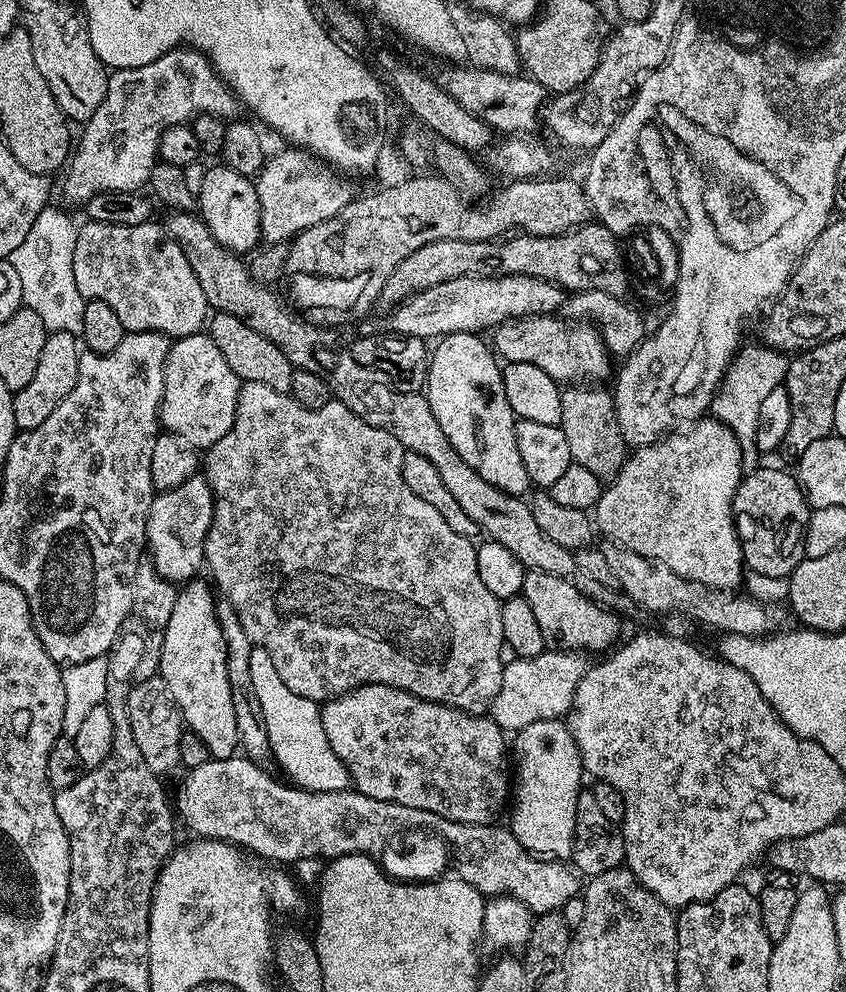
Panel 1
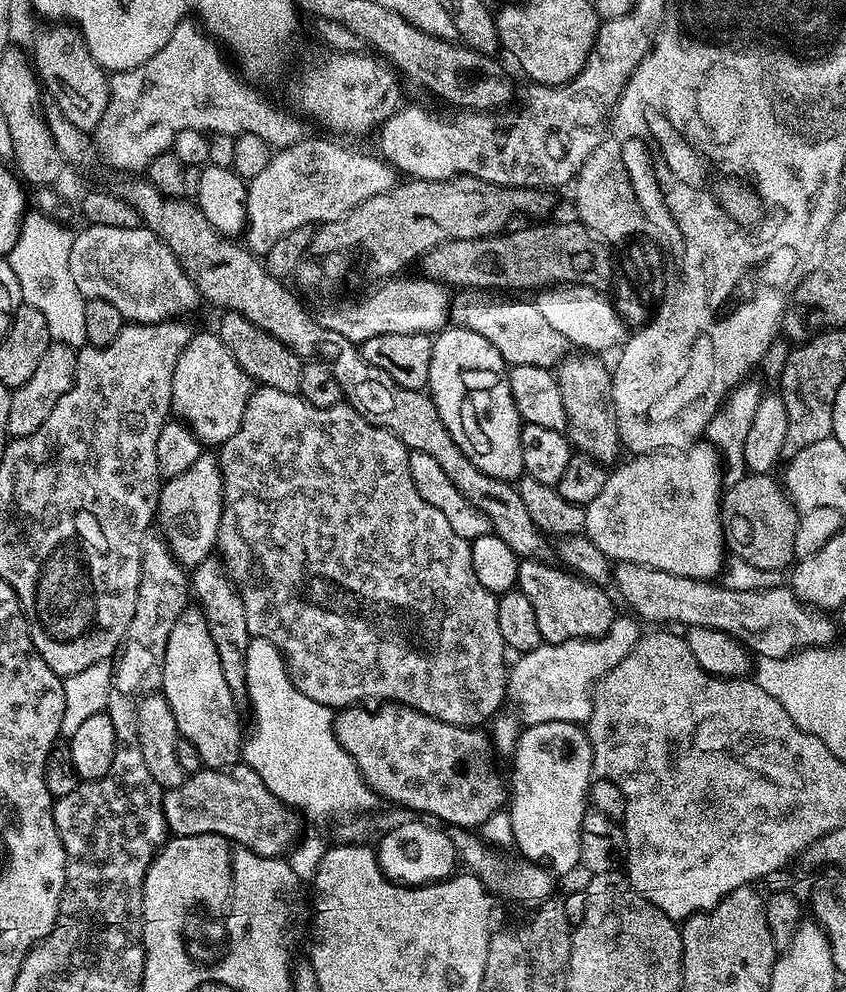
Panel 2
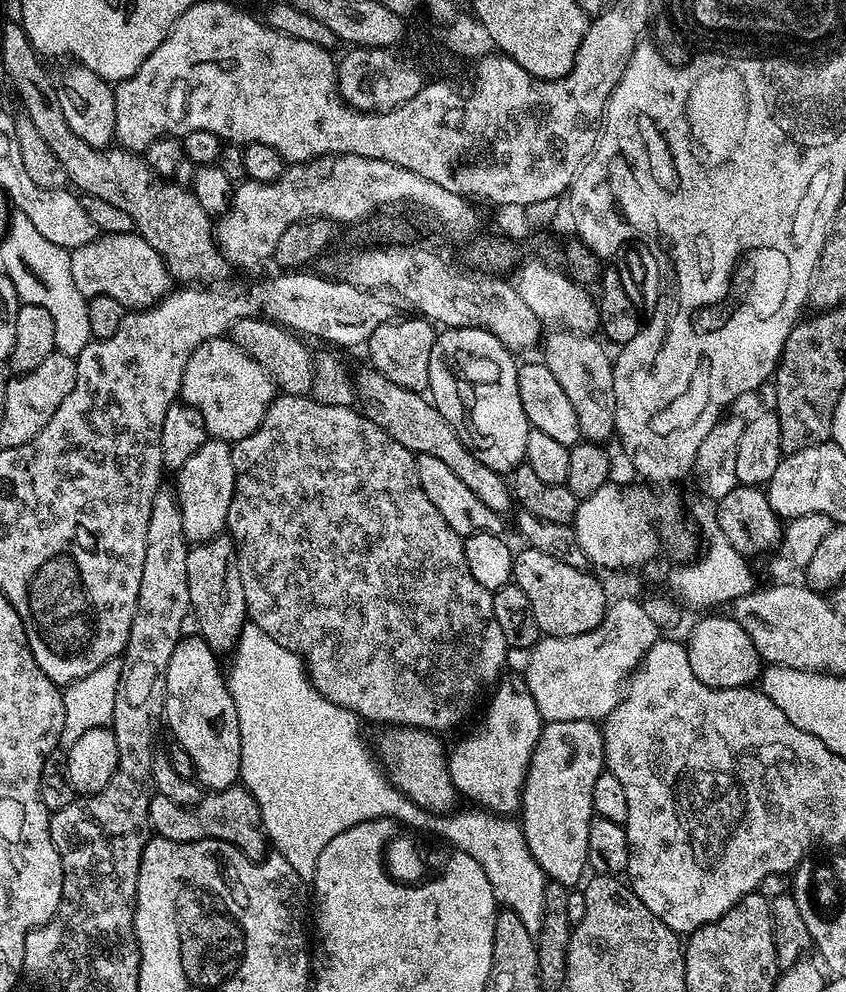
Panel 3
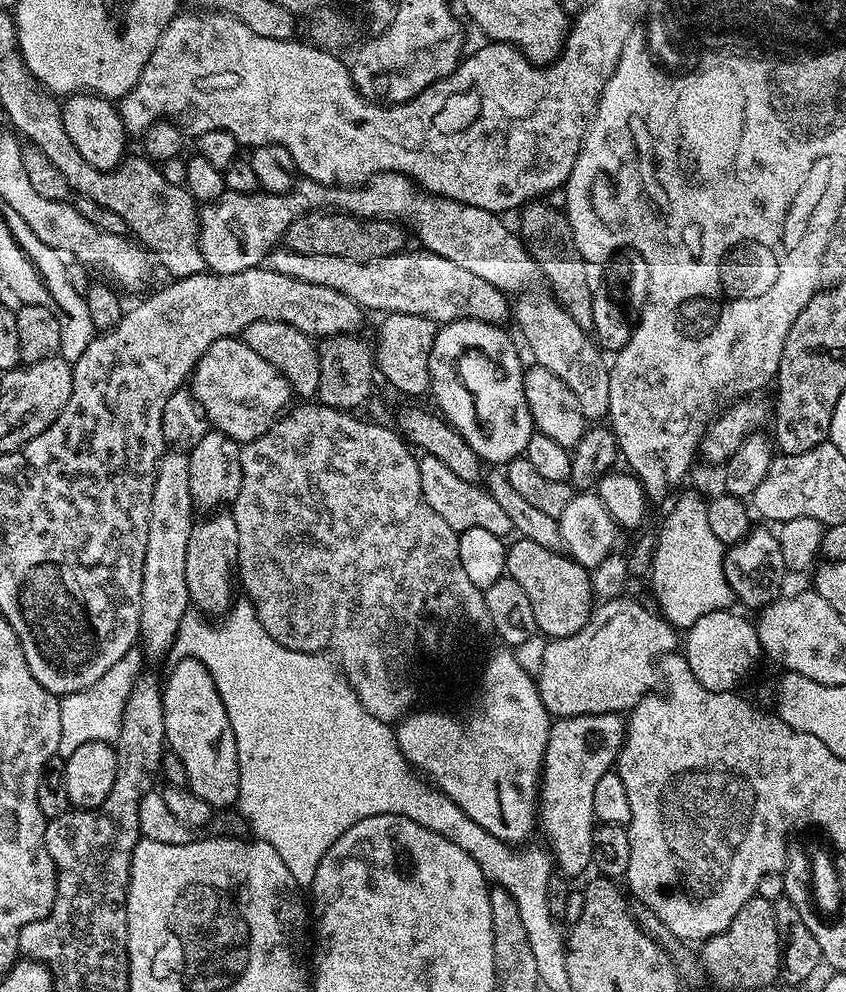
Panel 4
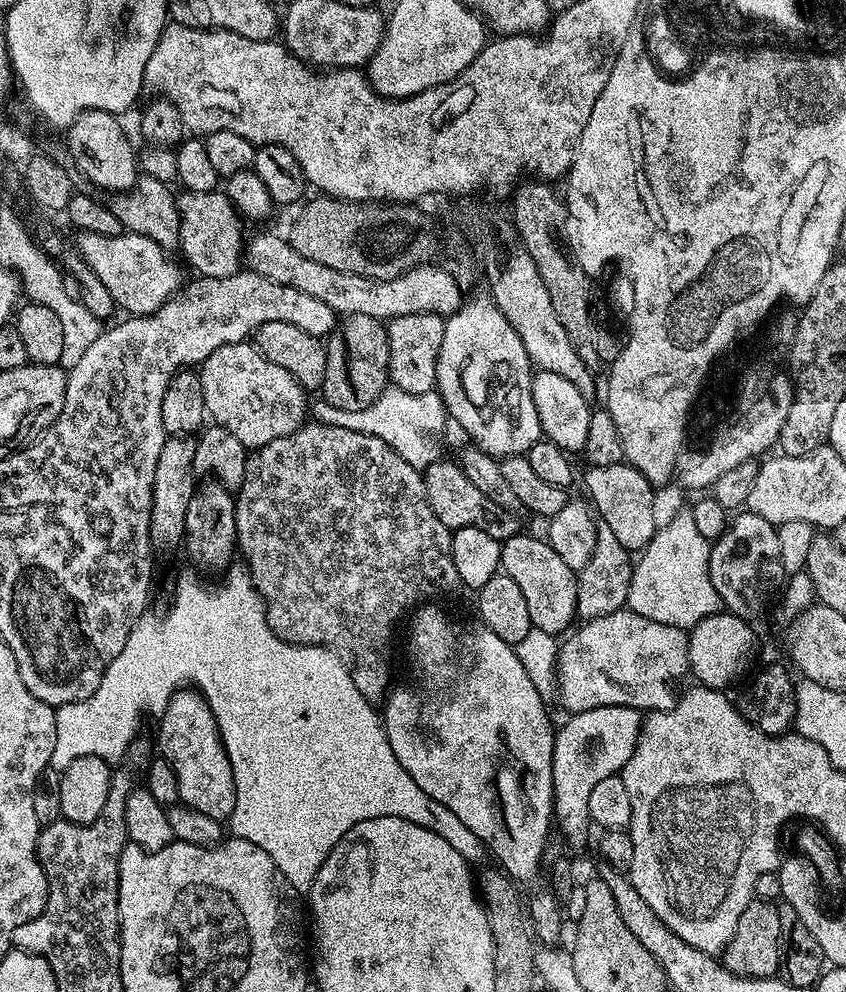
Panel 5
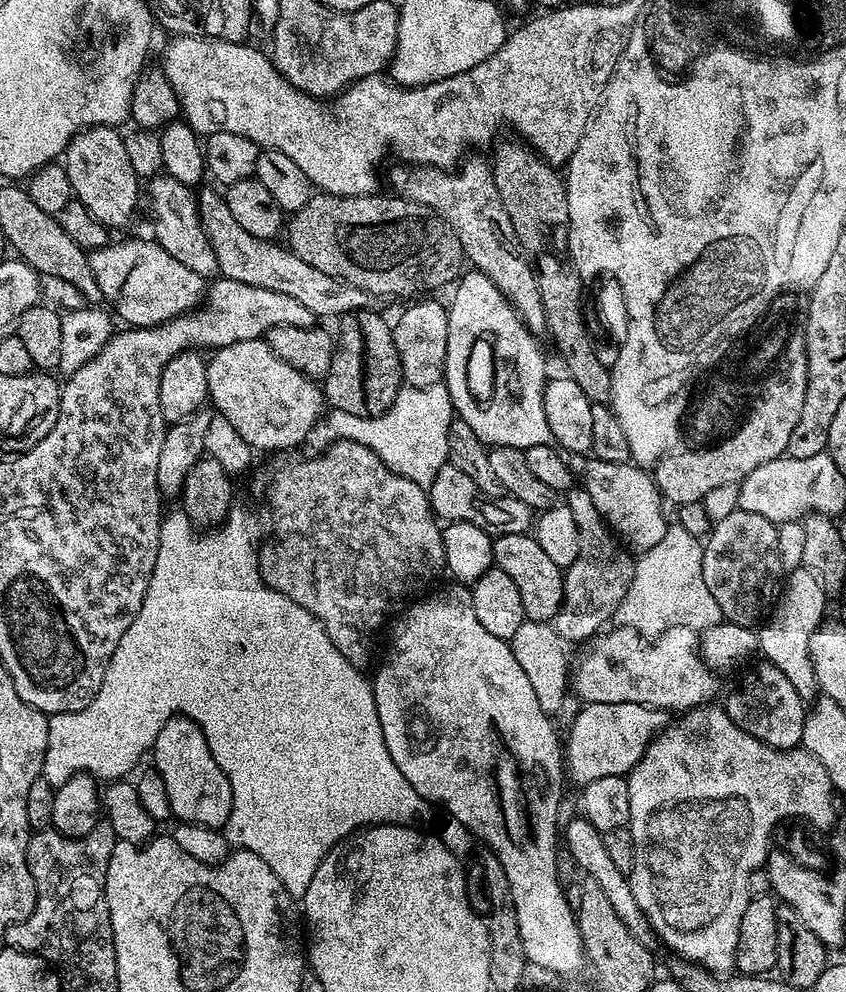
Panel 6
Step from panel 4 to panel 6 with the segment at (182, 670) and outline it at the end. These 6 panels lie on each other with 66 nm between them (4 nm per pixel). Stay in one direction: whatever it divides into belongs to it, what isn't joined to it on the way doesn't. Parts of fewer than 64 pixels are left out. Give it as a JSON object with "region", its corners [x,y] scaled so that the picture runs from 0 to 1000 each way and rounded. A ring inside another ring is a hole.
{"region":[[[202,722],[187,736],[184,747],[177,755],[178,769],[196,792],[196,804],[201,804],[201,817],[214,831],[233,831],[245,835],[264,836],[274,816],[274,793],[270,782],[253,768],[241,738],[220,722]]]}

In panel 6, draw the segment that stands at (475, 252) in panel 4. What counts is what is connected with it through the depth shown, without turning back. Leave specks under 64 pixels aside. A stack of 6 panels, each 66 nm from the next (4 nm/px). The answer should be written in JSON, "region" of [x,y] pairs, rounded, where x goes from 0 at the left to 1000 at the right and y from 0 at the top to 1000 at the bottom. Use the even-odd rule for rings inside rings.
{"region":[[[190,175],[181,177],[174,182],[173,202],[174,198],[175,206],[180,209],[181,235],[178,234],[178,237],[184,245],[191,248],[191,252],[196,252],[196,256],[210,260],[210,264],[215,264],[215,268],[229,272],[229,276],[242,280],[254,279],[258,274],[255,257],[241,236],[234,213],[234,202],[228,191],[196,175]]]}

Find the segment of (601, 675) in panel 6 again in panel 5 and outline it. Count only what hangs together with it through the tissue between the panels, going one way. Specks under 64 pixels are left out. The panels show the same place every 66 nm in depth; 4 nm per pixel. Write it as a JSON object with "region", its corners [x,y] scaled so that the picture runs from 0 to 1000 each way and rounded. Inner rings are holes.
{"region":[[[740,611],[732,613],[729,617],[708,621],[684,631],[686,634],[682,632],[670,642],[671,646],[667,645],[661,650],[658,659],[660,706],[671,713],[673,719],[702,716],[707,712],[745,712],[758,716],[790,718],[799,711],[801,705],[799,685],[806,684],[809,680],[812,682],[816,677],[814,638],[810,634],[796,629],[773,627],[768,623],[759,623],[759,619],[749,619]]]}

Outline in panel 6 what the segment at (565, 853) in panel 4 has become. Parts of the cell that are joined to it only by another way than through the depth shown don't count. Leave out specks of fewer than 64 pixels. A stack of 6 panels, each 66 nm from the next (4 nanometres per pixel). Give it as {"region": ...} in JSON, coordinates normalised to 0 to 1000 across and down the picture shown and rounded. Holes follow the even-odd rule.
{"region":[[[749,708],[690,710],[687,715],[671,734],[671,742],[669,738],[664,746],[669,782],[681,792],[703,788],[707,784],[741,783],[759,764],[767,748],[777,738],[785,737],[792,726],[788,717]]]}

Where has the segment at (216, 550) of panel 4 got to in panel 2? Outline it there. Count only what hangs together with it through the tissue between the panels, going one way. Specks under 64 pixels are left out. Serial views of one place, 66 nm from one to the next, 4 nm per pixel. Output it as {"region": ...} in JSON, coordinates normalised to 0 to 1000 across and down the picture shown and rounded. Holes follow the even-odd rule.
{"region":[[[249,560],[240,565],[225,577],[225,595],[232,603],[233,612],[243,623],[245,634],[253,644],[261,668],[262,679],[266,680],[267,692],[271,693],[278,712],[288,716],[294,713],[293,693],[291,692],[291,657],[294,655],[297,641],[292,630],[291,615],[287,614],[286,603],[271,583],[268,573],[259,561]]]}

